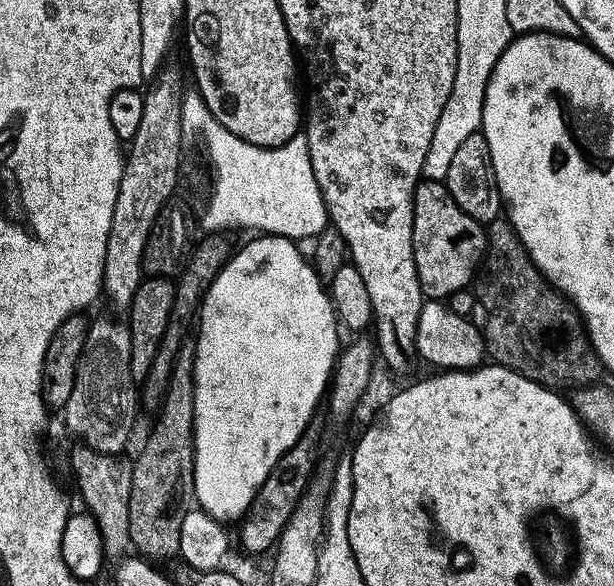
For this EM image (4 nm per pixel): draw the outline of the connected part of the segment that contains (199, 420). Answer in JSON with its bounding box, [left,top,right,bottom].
[194,234,340,521]

